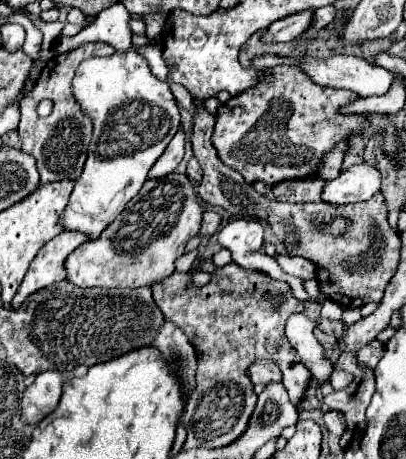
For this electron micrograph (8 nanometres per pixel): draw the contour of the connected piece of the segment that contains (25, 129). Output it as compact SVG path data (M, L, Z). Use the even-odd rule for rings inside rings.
M84 44L72 52L58 54L46 62L34 88L22 98L22 102L20 102L22 118L20 118L20 126L18 126L20 142L22 142L22 150L36 158L36 166L38 166L42 184L80 178L84 162L86 162L86 150L88 150L88 144L92 138L92 122L82 112L78 100L72 94L72 78L82 60L88 60L94 56L110 56L114 52L116 50L108 44ZM44 98L54 102L52 114L48 118L40 118L36 112L38 102Z

